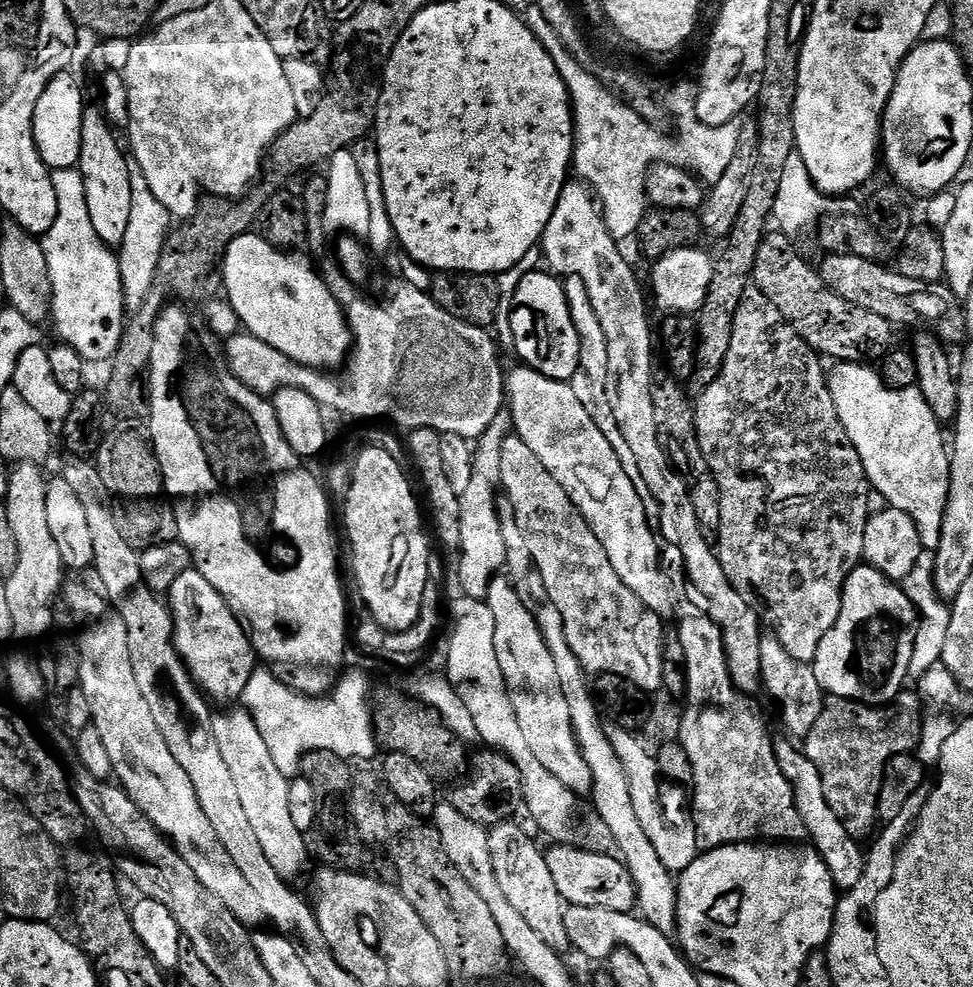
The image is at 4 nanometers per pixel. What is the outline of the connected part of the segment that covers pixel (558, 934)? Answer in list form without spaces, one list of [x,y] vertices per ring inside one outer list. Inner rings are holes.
[[[516,822],[495,825],[488,833],[488,842],[493,856],[494,875],[507,901],[522,914],[527,925],[542,938],[548,948],[553,948],[559,954],[569,951],[572,943],[566,934],[566,905],[558,894],[558,885],[550,874],[550,866],[546,866],[545,849],[539,848]]]

